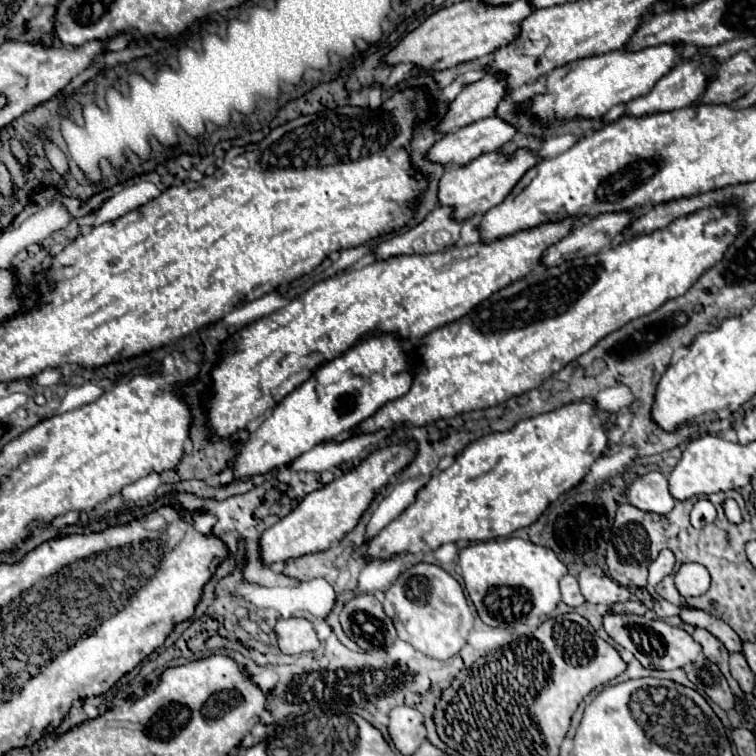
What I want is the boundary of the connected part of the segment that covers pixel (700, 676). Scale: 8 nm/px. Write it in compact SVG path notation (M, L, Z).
M696 661L686 667L688 679L696 685L700 693L710 697L718 707L724 711L734 709L734 695L726 683L726 677L720 673L720 669L712 661Z

